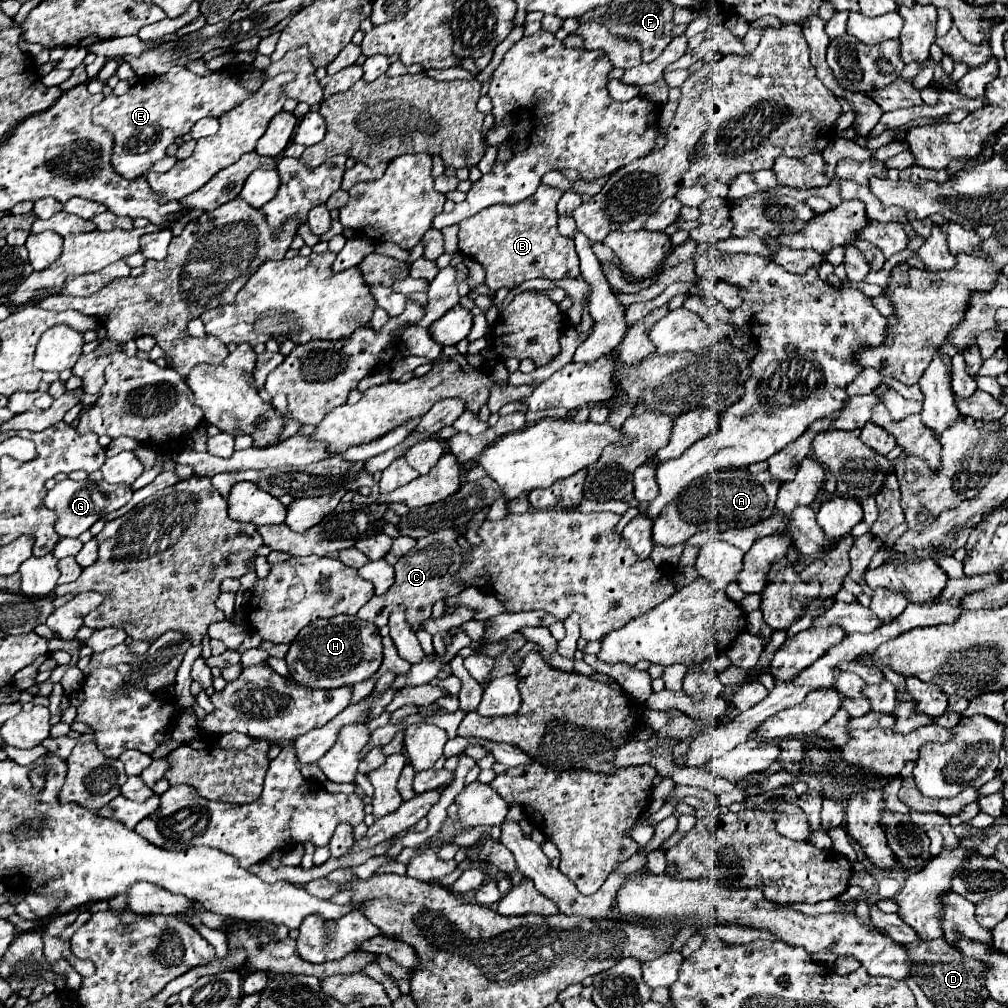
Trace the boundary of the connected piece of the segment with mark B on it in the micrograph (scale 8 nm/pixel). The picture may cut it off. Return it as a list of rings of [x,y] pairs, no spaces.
[[[540,183],[530,199],[514,205],[492,205],[468,219],[458,223],[458,249],[464,257],[478,261],[486,271],[486,287],[498,291],[502,287],[516,289],[524,281],[534,277],[546,279],[576,279],[580,277],[578,255],[574,251],[574,241],[558,233],[556,203],[562,191]]]

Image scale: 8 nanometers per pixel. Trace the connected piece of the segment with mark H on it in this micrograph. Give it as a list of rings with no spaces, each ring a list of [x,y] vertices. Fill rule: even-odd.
[[[338,615],[334,619],[320,619],[304,627],[298,639],[290,645],[286,655],[290,675],[300,685],[310,689],[338,689],[354,687],[372,677],[382,665],[382,637],[374,623],[366,623],[356,615]]]

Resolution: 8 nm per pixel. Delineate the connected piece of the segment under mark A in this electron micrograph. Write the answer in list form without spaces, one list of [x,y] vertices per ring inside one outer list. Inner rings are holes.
[[[746,469],[714,471],[702,479],[696,479],[686,489],[682,489],[676,499],[654,519],[652,541],[656,545],[678,545],[688,537],[702,533],[706,529],[726,531],[750,527],[774,513],[774,501],[780,481],[772,479],[768,473],[752,475]]]

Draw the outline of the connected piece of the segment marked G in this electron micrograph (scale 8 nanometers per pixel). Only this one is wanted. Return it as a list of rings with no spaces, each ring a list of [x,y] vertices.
[[[64,479],[64,481],[56,483],[56,487],[52,491],[48,491],[48,495],[44,499],[44,505],[58,515],[56,533],[60,537],[78,537],[80,533],[90,529],[100,517],[104,517],[110,511],[116,511],[116,509],[124,507],[130,499],[132,499],[132,487],[124,485],[124,483],[110,485],[106,481]]]

